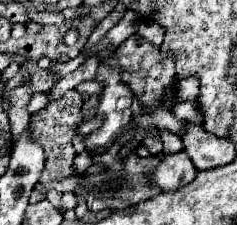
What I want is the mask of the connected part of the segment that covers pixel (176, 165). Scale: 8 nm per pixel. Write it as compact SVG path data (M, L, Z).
M180 151L178 155L168 155L162 157L160 163L148 173L148 179L160 189L160 191L174 191L190 181L194 181L196 177L196 169L192 165L192 161L188 159L188 155L184 151Z

